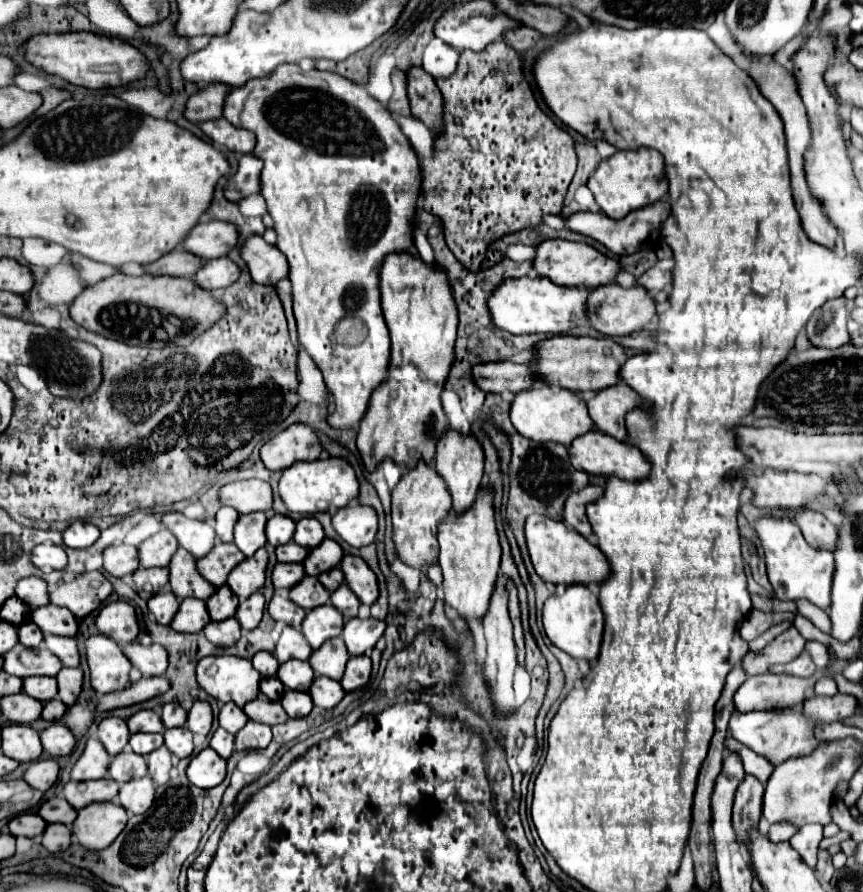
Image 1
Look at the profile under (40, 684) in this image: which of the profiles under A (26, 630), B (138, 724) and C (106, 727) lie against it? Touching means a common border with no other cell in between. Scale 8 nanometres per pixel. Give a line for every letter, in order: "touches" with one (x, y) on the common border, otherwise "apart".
A: apart
B: apart
C: apart

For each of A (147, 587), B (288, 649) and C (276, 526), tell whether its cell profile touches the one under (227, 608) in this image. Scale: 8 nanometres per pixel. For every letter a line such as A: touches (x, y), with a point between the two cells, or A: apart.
A: apart
B: apart
C: apart

